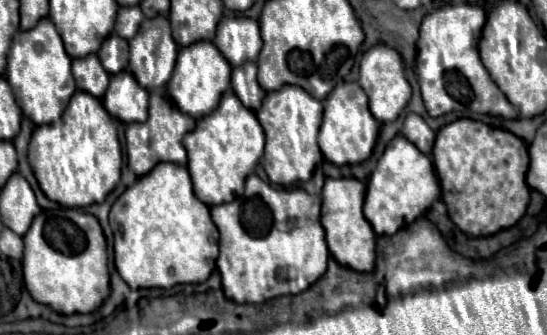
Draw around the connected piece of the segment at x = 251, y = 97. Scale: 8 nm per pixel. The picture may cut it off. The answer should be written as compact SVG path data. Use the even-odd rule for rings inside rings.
M244 62L242 66L234 68L232 88L246 108L256 112L258 106L262 106L262 98L266 92L256 82L256 64L254 62Z

